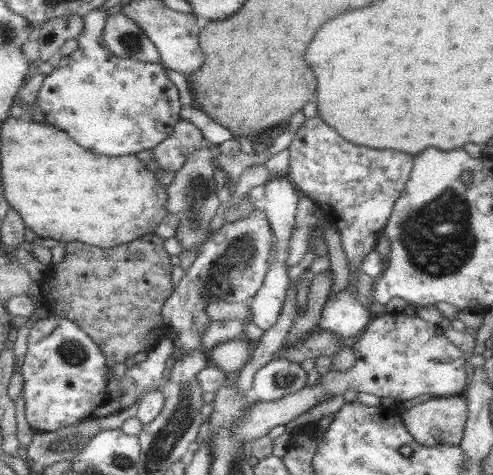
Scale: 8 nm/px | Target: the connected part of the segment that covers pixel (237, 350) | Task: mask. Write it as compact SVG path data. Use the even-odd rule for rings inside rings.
M244 338L222 342L210 350L210 364L226 373L228 380L232 372L240 374L244 369L244 360L250 361L250 348Z

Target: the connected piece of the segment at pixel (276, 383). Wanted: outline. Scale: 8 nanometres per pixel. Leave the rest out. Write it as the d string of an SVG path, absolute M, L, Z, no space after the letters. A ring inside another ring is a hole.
M276 356L256 372L253 391L257 401L271 402L306 387L307 380L302 364Z

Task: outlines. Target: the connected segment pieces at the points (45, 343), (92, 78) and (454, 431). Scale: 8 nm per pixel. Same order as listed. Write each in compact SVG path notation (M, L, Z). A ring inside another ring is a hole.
M51 315L45 319L39 319L32 325L32 333L29 336L29 351L23 364L24 400L27 402L27 420L31 428L42 432L54 432L72 425L78 425L90 419L98 419L110 414L116 414L120 410L134 408L138 398L148 396L149 392L159 391L166 386L166 370L168 370L168 360L175 354L175 342L165 336L160 340L156 349L151 350L149 359L140 362L120 379L112 372L106 354L102 351L102 346L94 341L88 333L76 321L66 317Z
M109 5L108 7L93 10L86 19L86 28L84 32L79 36L79 46L76 51L70 55L58 58L53 72L46 76L43 86L41 87L38 102L42 105L44 112L47 114L47 122L58 128L64 129L69 132L70 136L74 138L80 145L84 145L91 151L98 151L103 155L108 156L126 156L138 154L138 152L144 152L144 150L155 150L155 148L170 139L170 136L174 135L174 130L177 130L178 124L181 123L183 118L181 112L183 109L182 98L180 98L180 90L178 85L172 80L169 75L169 68L163 64L156 64L150 61L143 61L138 59L131 59L130 57L118 56L110 47L104 44L103 38L105 37L105 30L108 24L109 15L112 11L116 10L116 7Z
M464 396L432 397L425 402L400 412L402 423L418 444L458 445L468 420L468 401ZM439 428L441 435L435 439L431 430Z

